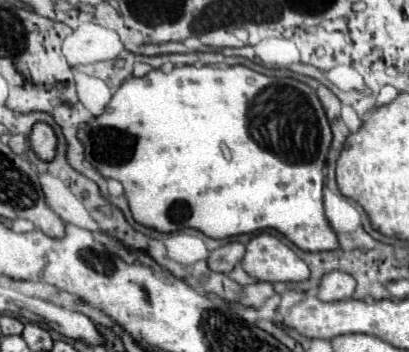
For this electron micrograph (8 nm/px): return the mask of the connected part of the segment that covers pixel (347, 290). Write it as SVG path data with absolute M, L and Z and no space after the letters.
M328 272L318 290L318 298L324 302L336 302L336 300L348 300L352 298L356 290L356 280L346 272Z

